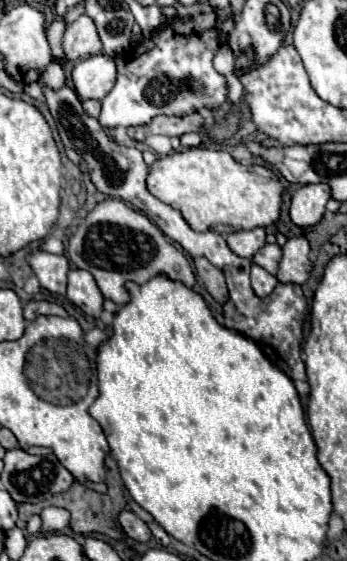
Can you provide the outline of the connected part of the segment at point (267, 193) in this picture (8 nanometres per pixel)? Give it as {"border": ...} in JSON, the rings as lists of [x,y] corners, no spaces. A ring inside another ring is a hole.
{"border":[[[198,146],[158,158],[148,166],[146,188],[160,202],[180,210],[188,226],[196,232],[212,230],[230,234],[256,226],[270,226],[280,216],[282,184],[276,174],[264,166],[238,164],[224,150]]]}

